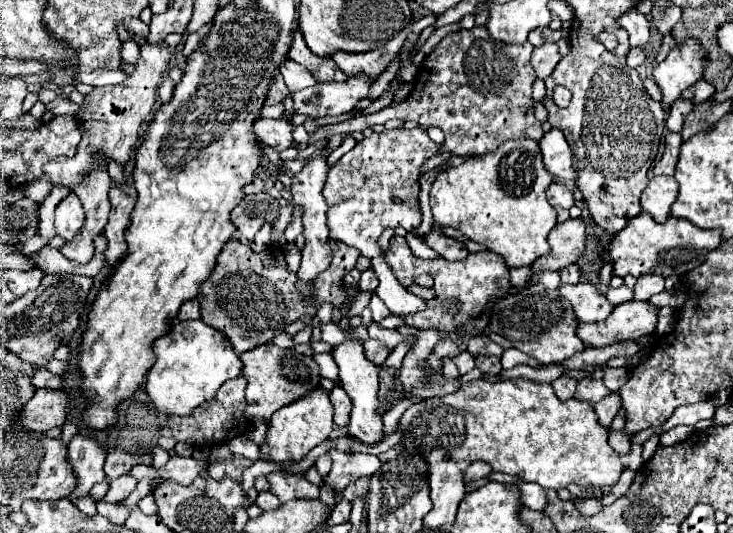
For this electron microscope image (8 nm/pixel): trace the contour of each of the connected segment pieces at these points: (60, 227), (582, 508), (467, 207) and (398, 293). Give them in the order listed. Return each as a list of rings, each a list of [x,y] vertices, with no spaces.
[[[69,193],[55,209],[55,231],[65,239],[73,239],[85,223],[85,211],[75,193]]]
[[[593,498],[592,500],[586,500],[582,504],[582,500],[578,500],[577,503],[571,499],[561,499],[561,500],[569,500],[572,501],[576,506],[578,511],[585,516],[591,516],[597,514],[601,509],[603,509],[603,505],[601,503],[601,499]]]
[[[507,141],[497,151],[471,157],[463,165],[451,167],[435,179],[429,195],[433,219],[441,227],[457,229],[467,239],[501,255],[511,269],[513,287],[543,285],[545,289],[557,289],[561,285],[557,271],[539,271],[533,275],[529,269],[535,259],[551,253],[547,235],[557,225],[557,213],[545,199],[545,189],[551,181],[553,177],[545,171],[539,157],[537,141]]]
[[[385,129],[383,133],[373,133],[371,137],[359,141],[349,153],[345,153],[329,171],[327,183],[323,187],[323,197],[329,205],[327,225],[331,229],[329,237],[343,241],[361,251],[361,255],[371,257],[373,271],[379,279],[377,295],[395,315],[407,315],[423,311],[425,301],[407,289],[403,289],[393,277],[391,269],[385,267],[377,239],[383,229],[405,227],[413,231],[421,225],[419,209],[419,175],[425,161],[441,151],[441,145],[431,141],[427,131],[415,129]]]

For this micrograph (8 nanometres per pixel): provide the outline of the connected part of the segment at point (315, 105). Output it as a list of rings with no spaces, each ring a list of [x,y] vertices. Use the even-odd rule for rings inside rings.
[[[349,75],[345,81],[317,83],[293,93],[295,111],[307,117],[343,115],[349,113],[361,99],[369,95],[373,81],[369,75]]]

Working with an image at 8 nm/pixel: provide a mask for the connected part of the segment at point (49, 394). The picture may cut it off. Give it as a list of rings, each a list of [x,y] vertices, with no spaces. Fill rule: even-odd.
[[[35,389],[35,395],[21,409],[17,425],[29,431],[45,431],[65,423],[67,395],[59,389]]]

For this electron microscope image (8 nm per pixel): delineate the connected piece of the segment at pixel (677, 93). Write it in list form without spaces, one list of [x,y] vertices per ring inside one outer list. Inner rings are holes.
[[[697,39],[683,41],[673,49],[665,61],[653,67],[653,79],[663,95],[661,103],[669,107],[681,97],[681,93],[703,77],[705,53]]]

